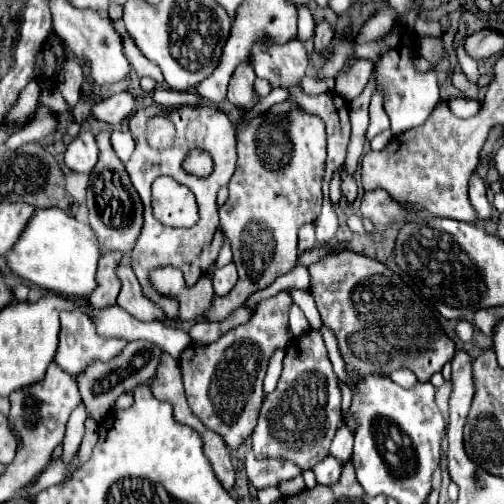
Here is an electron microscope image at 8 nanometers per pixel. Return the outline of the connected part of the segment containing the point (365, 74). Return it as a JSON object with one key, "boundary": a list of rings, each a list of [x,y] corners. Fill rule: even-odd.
{"boundary":[[[356,62],[336,78],[336,94],[344,100],[354,100],[366,86],[368,78],[372,74],[372,64],[370,62]]]}

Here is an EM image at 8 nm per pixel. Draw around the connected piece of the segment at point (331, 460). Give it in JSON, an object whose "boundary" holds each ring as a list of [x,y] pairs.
{"boundary":[[[326,456],[320,464],[316,464],[314,468],[314,474],[316,474],[316,480],[318,484],[322,486],[332,486],[340,480],[340,474],[342,474],[342,462],[334,456]]]}

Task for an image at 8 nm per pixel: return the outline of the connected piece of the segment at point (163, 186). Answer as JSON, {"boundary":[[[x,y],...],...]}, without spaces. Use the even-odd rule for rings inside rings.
{"boundary":[[[160,176],[154,180],[152,208],[154,218],[164,226],[194,226],[198,222],[194,194],[170,176]]]}

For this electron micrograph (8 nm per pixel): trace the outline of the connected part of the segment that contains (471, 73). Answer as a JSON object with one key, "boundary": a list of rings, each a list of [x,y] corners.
{"boundary":[[[458,48],[458,58],[460,58],[460,62],[462,62],[462,70],[464,70],[464,74],[468,76],[468,80],[476,84],[476,82],[478,82],[478,78],[480,78],[476,62],[474,62],[466,52],[464,52],[464,48]]]}

